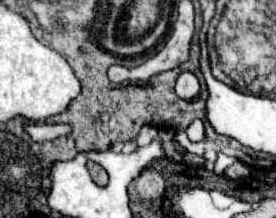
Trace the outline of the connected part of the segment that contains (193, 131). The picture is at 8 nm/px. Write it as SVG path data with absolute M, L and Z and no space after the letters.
M196 119L196 121L192 121L190 123L190 127L186 129L186 135L188 135L188 139L192 141L192 143L196 143L196 141L204 141L204 124L200 119Z

